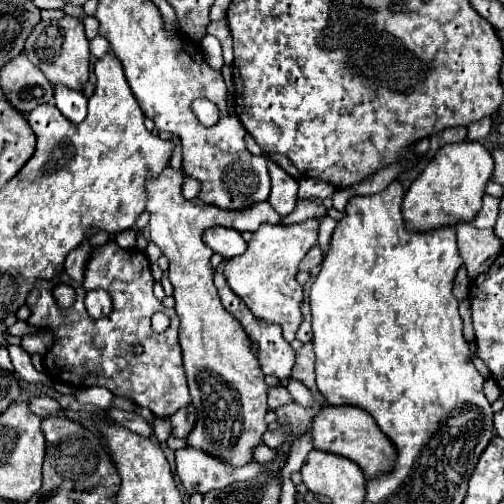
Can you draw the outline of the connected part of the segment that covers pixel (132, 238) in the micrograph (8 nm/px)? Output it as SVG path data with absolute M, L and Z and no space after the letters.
M134 229L120 231L120 233L116 235L116 243L122 245L124 249L132 249L132 247L136 247L136 243L138 243L138 233L136 233Z

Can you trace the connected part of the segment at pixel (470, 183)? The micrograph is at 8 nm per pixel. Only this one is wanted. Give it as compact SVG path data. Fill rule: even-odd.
M462 141L444 145L424 171L412 181L404 195L404 223L408 231L432 231L438 227L454 227L458 223L472 223L482 207L484 187L494 169L492 155L478 141Z

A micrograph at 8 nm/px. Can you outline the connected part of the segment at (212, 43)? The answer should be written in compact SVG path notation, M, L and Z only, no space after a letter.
M206 35L206 37L202 39L200 47L202 47L202 51L204 51L206 63L210 63L212 69L222 71L224 59L222 59L222 45L220 45L220 41L218 41L216 37L212 37L212 35Z

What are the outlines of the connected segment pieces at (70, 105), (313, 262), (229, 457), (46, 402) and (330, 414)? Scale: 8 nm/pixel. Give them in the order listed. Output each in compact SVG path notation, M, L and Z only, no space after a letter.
M54 85L54 101L62 115L72 123L80 123L86 117L88 99L82 95L82 91L66 89L66 85Z
M314 245L314 247L306 253L306 257L302 259L302 263L300 263L300 271L312 271L312 269L318 267L320 263L322 263L322 251L320 251L318 245Z
M166 167L156 179L152 179L146 185L148 191L148 203L146 209L150 211L150 235L152 241L162 249L162 255L168 257L170 261L170 283L174 287L174 299L176 299L176 315L180 319L180 347L182 347L182 359L184 359L184 371L188 375L188 387L190 387L190 395L192 395L192 405L198 409L198 421L196 427L192 429L192 433L186 437L188 445L194 449L202 449L210 455L218 455L224 457L230 465L246 465L252 461L252 447L256 447L258 443L262 443L262 433L266 431L266 389L268 385L264 383L264 373L256 361L256 357L250 351L250 341L248 335L244 333L242 325L222 307L216 287L212 283L212 273L214 269L210 267L210 257L212 251L210 247L202 241L202 233L208 227L214 225L226 225L226 227L234 227L238 231L256 231L262 223L282 223L282 225L294 225L306 219L322 219L326 215L326 207L316 201L298 201L298 207L286 215L280 217L270 203L258 203L258 205L250 205L250 207L242 207L236 211L224 211L218 209L216 205L206 205L200 199L184 199L182 197L182 179L184 173L176 171L172 167Z
M38 395L38 397L32 397L32 399L28 401L28 409L30 409L32 413L44 417L44 415L50 415L50 413L58 413L60 405L58 405L54 399L46 397L46 395Z
M324 405L320 413L312 419L312 445L314 449L336 453L340 457L348 457L354 461L360 469L364 469L366 479L374 479L380 473L386 473L392 469L396 451L392 443L380 433L378 425L360 407L334 407L334 405Z

